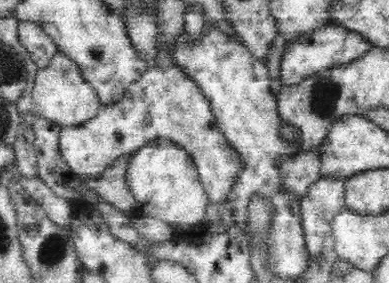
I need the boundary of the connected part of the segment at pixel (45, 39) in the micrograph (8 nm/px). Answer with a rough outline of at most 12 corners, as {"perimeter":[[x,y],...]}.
{"perimeter":[[18,22],[21,43],[38,67],[60,52],[37,23]]}

